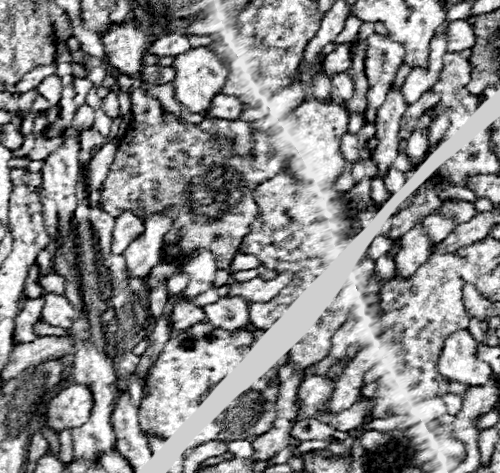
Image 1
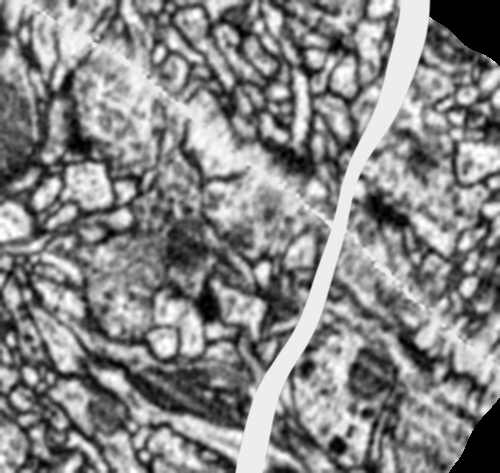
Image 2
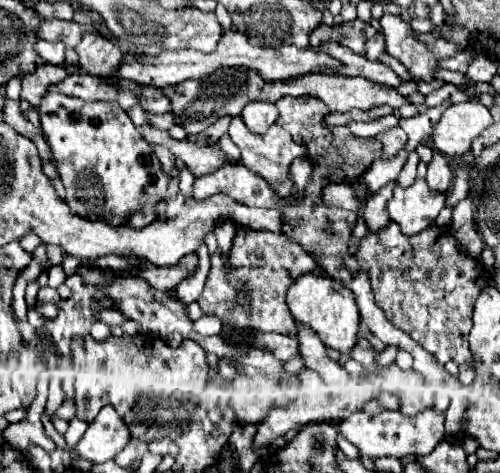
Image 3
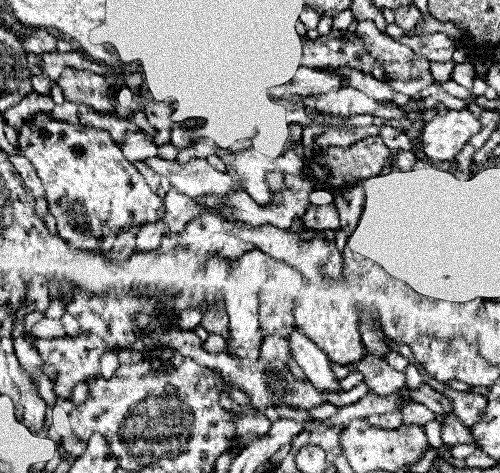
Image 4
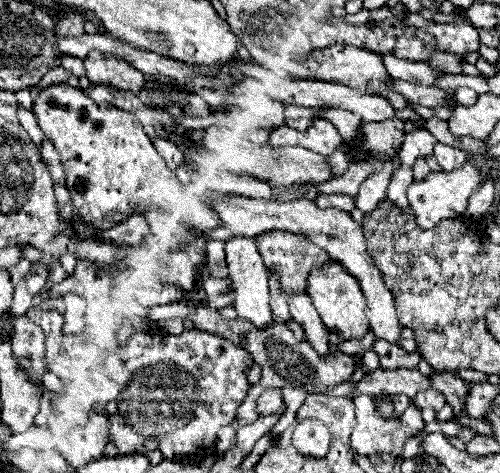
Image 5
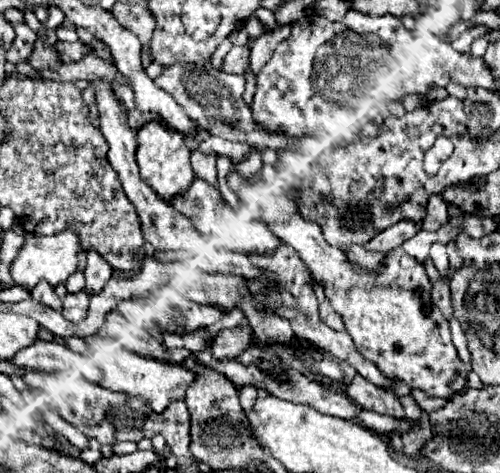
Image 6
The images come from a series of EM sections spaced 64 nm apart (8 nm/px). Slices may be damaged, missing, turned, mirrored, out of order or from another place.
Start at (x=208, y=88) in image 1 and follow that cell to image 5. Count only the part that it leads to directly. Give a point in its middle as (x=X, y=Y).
(x=444, y=195)

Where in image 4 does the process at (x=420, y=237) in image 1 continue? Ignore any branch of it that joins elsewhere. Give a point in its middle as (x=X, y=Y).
(x=251, y=428)

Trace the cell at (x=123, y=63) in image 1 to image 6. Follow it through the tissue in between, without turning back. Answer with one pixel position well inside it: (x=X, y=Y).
(x=0, y=334)

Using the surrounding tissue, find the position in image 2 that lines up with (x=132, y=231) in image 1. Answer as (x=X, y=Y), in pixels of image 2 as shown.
(x=167, y=336)

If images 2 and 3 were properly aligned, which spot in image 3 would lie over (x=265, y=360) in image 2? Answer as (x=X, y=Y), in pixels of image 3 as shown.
(x=163, y=155)

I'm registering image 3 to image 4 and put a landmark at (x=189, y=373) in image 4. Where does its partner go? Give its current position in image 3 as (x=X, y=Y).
(x=184, y=349)

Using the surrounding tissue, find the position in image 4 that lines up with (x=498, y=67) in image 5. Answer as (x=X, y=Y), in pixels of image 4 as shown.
(x=469, y=80)

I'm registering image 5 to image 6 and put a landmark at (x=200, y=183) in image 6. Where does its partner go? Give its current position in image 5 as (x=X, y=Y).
(x=302, y=277)

